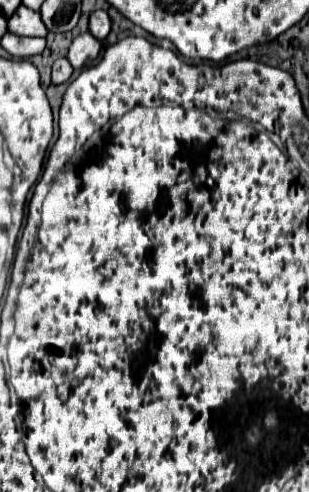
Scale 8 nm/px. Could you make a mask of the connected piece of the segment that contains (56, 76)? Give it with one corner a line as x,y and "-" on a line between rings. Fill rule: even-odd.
57,59
57,61
55,61
55,65
53,65
51,81
53,81
55,85
59,85
59,83
69,81
69,77
71,77
71,75
73,75
73,67
71,67
71,63
69,63
67,59

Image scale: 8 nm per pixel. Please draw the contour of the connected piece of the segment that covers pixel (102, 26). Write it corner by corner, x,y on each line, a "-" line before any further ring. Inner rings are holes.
93,11
91,19
89,19
89,31
99,41
103,41
109,35
109,31
111,31
111,19
109,19
109,15
105,11

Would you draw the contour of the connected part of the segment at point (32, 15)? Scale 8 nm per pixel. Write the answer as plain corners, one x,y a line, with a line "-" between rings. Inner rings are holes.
19,7
9,17
9,31
15,35
27,35
27,37
47,37
47,27
43,25
43,19
39,17
39,11

